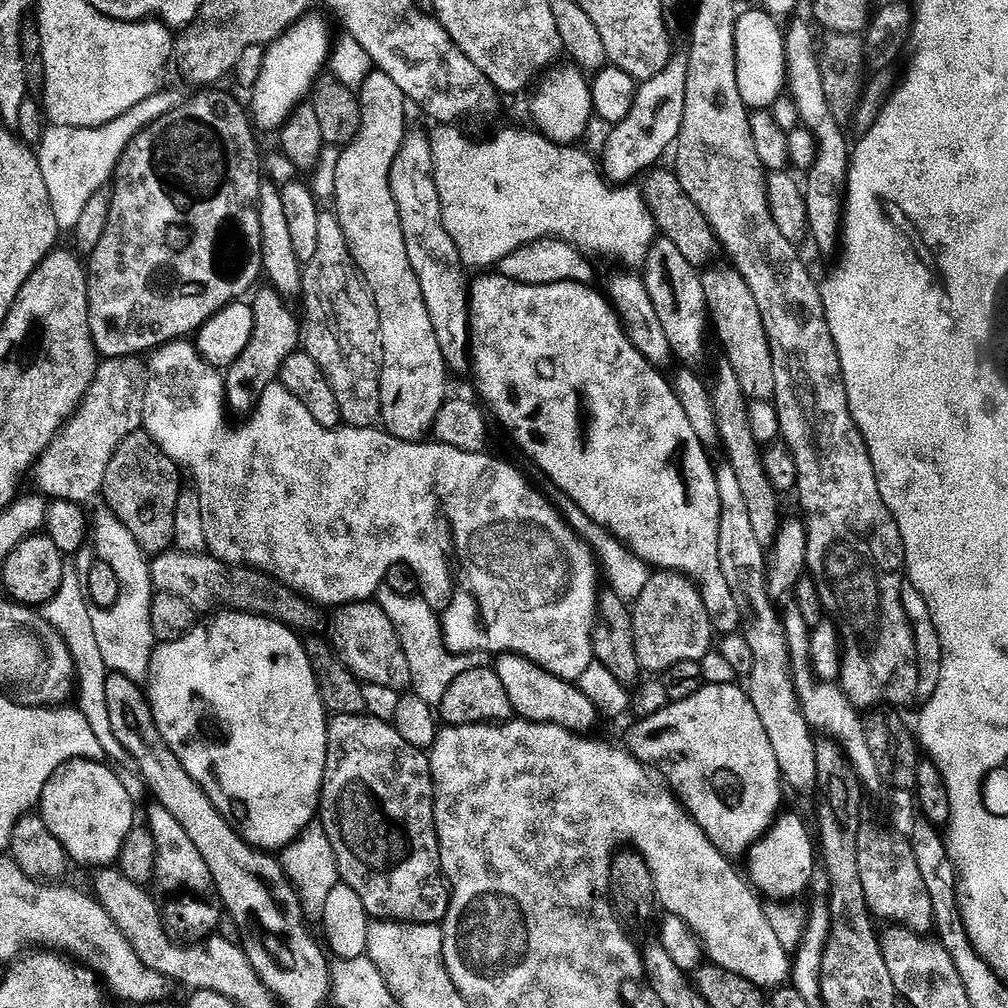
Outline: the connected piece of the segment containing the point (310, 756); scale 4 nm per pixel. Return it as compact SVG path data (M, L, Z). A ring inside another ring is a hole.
M235 610L225 611L223 614L216 614L211 617L213 619L208 625L203 628L203 626L197 626L192 629L188 635L184 636L180 640L170 640L161 643L159 647L155 649L152 654L151 664L148 668L146 677L146 695L148 698L148 703L152 706L152 717L156 723L156 729L160 731L160 737L165 740L168 744L168 748L172 753L177 756L180 760L181 766L190 774L190 778L194 778L194 782L198 787L204 791L212 806L220 813L223 814L224 819L252 845L253 848L257 850L263 850L265 853L272 854L275 853L275 848L277 850L283 850L288 847L288 845L294 843L297 838L299 838L300 833L308 827L309 824L313 823L317 819L318 809L320 806L320 789L324 787L324 771L326 770L326 758L328 757L328 720L326 719L326 709L324 703L320 700L320 695L316 689L316 679L314 678L314 670L310 666L308 661L308 654L305 645L300 644L299 638L301 638L292 628L285 624L281 624L279 620L269 619L265 615L252 615L250 612L239 612Z

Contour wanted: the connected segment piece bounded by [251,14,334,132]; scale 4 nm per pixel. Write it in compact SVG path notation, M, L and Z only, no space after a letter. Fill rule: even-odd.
M305 14L298 23L288 27L283 36L267 45L265 52L268 53L264 56L260 77L252 88L251 111L254 113L255 123L259 127L261 124L268 132L284 128L289 117L305 103L304 95L307 97L313 91L314 85L325 71L323 68L329 63L334 39L332 40L331 34L328 33L323 18L312 15Z

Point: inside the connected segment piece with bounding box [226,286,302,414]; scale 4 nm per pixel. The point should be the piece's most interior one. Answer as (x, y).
(277, 336)

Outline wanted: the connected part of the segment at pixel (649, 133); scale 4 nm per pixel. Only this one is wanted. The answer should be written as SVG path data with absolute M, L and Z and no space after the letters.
M678 48L673 52L680 56L680 60L676 60L676 64L668 61L654 79L643 81L637 87L630 114L609 131L611 133L604 144L600 162L602 175L609 185L626 186L635 181L634 178L654 165L680 136L685 114L686 82L689 78L689 51Z

